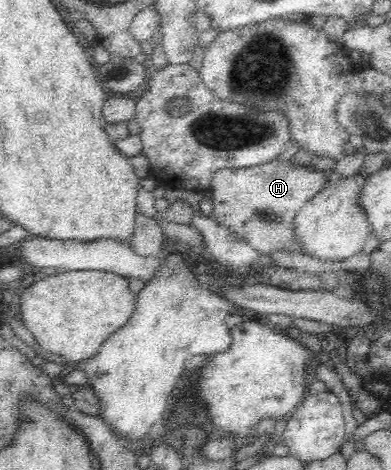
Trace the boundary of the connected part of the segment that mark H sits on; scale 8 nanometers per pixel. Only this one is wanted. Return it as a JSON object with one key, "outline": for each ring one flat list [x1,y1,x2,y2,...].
{"outline":[[272,161,250,166,249,168,223,168,213,174,209,190,213,194,213,219,225,225,247,245,259,252,259,256,268,259,268,254,275,251,285,251,290,254,298,253,300,244,292,234,292,223,299,210,314,197,319,190,330,183,325,179,325,173,303,166,291,165,287,161]]}

